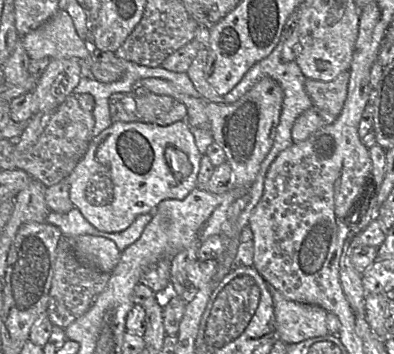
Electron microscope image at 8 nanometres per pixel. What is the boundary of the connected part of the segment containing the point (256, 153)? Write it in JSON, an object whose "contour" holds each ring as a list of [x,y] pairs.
{"contour":[[[159,78],[140,81],[140,88],[147,88],[157,95],[170,96],[186,106],[185,121],[192,129],[209,129],[213,142],[225,153],[225,161],[230,165],[236,187],[249,190],[259,172],[260,165],[268,154],[280,120],[283,105],[283,91],[272,78],[263,78],[244,96],[234,103],[212,103],[203,98],[195,98],[180,91],[172,83]]]}

